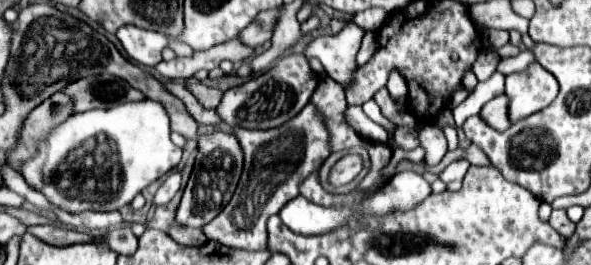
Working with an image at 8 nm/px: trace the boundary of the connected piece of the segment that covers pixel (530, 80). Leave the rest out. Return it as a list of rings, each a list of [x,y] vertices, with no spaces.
[[[531,63],[525,71],[507,75],[505,87],[509,97],[509,119],[513,123],[545,109],[559,93],[559,83],[555,83],[555,77],[539,63]]]

